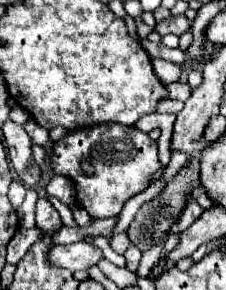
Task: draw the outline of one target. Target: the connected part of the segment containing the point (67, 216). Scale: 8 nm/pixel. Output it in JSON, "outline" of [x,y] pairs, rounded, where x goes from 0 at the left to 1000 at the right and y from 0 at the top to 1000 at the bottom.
{"outline":[[[221,679],[217,693],[230,700],[239,717],[257,728],[279,776],[301,783],[341,779],[323,752],[319,731],[292,703],[274,700],[261,686],[243,679]]]}

